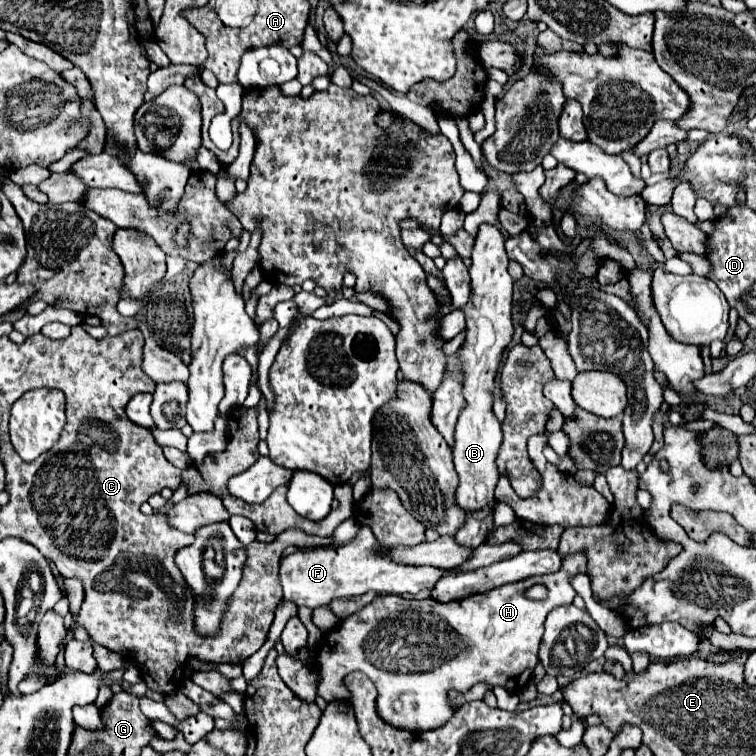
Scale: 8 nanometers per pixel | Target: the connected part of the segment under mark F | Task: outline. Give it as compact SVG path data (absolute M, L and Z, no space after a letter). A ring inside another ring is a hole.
M362 526L358 536L346 544L336 548L314 548L314 550L298 550L280 560L280 586L284 592L284 600L294 602L296 606L318 608L330 604L334 598L342 596L360 596L370 590L378 594L418 594L424 588L434 588L442 570L430 566L402 566L392 562L388 556L376 554L378 542L370 530L370 526Z

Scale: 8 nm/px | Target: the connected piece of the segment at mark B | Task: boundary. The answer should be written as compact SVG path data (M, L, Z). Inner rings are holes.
M480 224L478 236L472 252L472 294L470 302L462 308L466 314L466 342L460 348L462 358L462 374L464 374L464 398L466 408L460 412L452 456L454 468L458 472L458 488L456 488L456 504L466 512L466 516L482 510L484 506L494 504L494 490L500 478L496 466L496 454L502 442L500 422L492 414L492 390L494 376L502 358L502 350L508 346L514 334L512 326L512 286L514 280L508 274L508 256L504 248L504 234L492 224Z

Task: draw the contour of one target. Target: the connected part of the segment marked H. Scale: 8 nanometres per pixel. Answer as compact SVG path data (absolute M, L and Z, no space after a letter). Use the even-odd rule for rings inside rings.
M574 554L564 558L562 570L546 576L530 576L520 582L510 582L498 586L494 590L474 594L454 602L436 602L432 598L424 602L408 602L402 596L378 596L362 610L344 618L336 630L330 630L324 638L324 648L320 648L320 670L316 682L316 694L326 702L346 700L350 702L350 692L342 686L344 676L360 670L374 682L378 690L376 708L380 718L408 732L434 730L446 724L456 712L458 706L450 704L450 690L468 692L476 682L488 682L490 686L504 686L510 692L518 692L532 678L534 666L538 664L538 648L544 634L544 620L550 610L562 604L572 604L576 590L570 586L570 578L578 572L586 572L586 558L582 554ZM534 584L544 584L548 588L548 598L542 602L528 600L524 590Z

